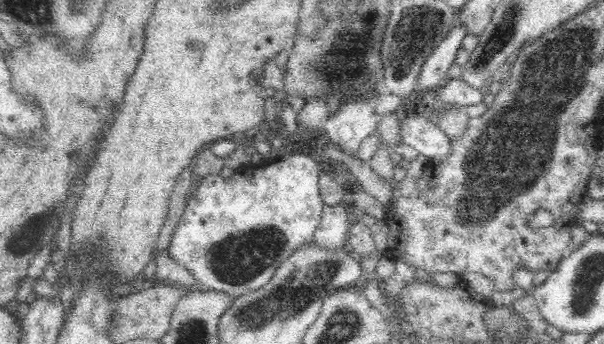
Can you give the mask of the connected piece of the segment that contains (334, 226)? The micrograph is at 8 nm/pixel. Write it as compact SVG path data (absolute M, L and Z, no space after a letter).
M345 203L325 205L322 219L316 229L313 243L324 249L347 247L347 233L351 227L346 214Z

